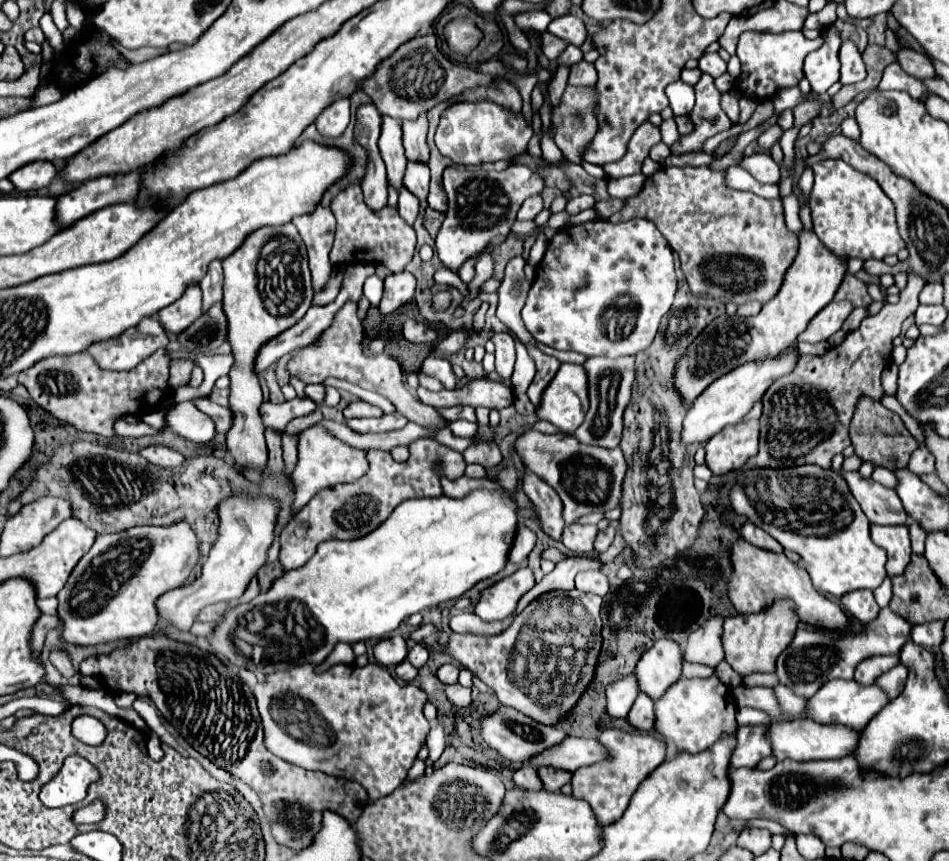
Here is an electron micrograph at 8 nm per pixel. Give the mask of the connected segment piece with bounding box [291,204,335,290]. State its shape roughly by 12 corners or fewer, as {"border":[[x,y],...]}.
{"border":[[317,204],[291,222],[307,246],[313,288],[333,272],[335,216]]}

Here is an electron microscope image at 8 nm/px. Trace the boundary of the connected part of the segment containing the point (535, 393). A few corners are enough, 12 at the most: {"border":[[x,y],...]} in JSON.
{"border":[[527,346],[537,374],[527,390],[533,406],[541,404],[545,388],[561,362]]}

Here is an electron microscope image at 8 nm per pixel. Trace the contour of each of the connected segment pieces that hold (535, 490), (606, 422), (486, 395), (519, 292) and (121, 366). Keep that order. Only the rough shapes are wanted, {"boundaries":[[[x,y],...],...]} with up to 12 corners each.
{"boundaries":[[[525,468],[523,492],[539,526],[559,540],[565,522],[561,498]],[[587,358],[591,408],[575,438],[617,448],[635,358]],[[489,378],[471,380],[459,390],[429,392],[419,400],[435,408],[457,404],[507,408],[513,390]],[[521,256],[509,260],[499,286],[497,318],[525,344],[523,326],[527,300]],[[155,316],[89,346],[105,370],[131,370],[169,344]]]}

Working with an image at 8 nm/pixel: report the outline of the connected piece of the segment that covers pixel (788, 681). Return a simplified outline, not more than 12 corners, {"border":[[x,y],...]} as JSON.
{"border":[[889,608],[863,634],[797,628],[779,682],[811,698],[853,680],[875,654],[899,654],[911,624]]}

